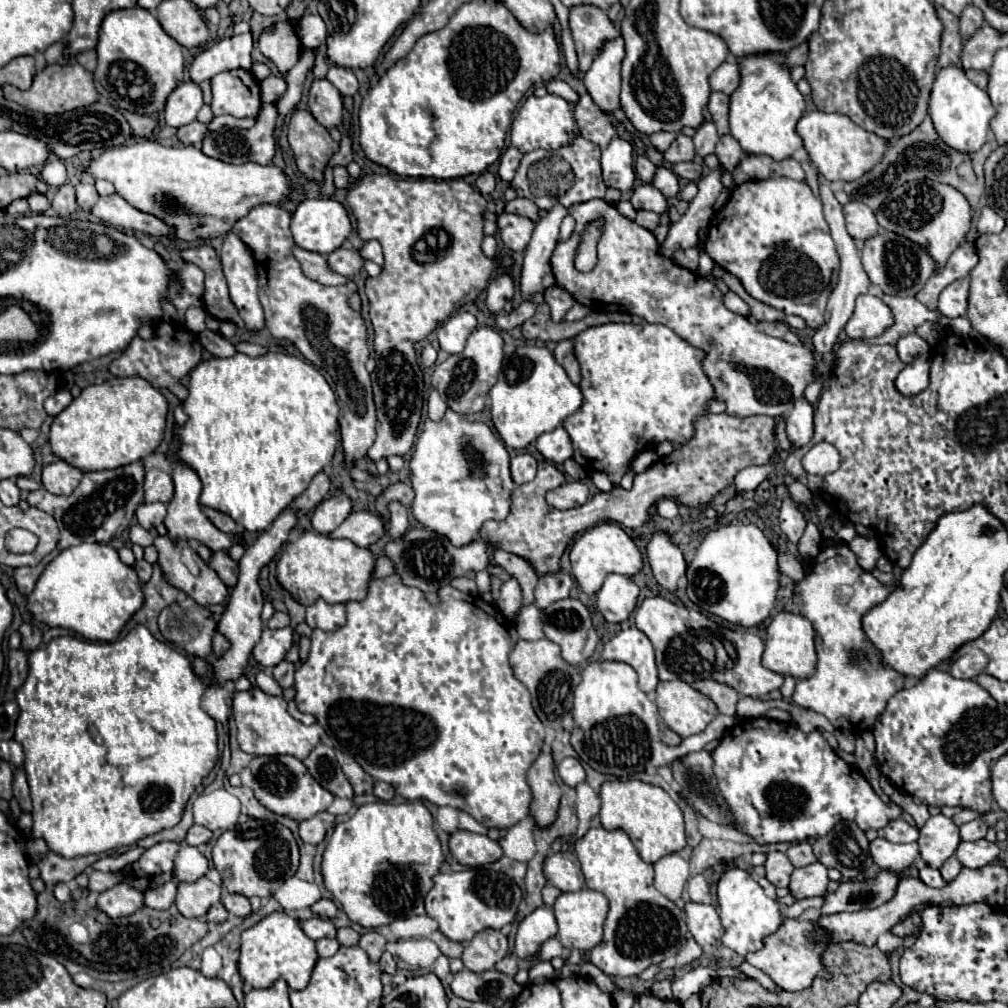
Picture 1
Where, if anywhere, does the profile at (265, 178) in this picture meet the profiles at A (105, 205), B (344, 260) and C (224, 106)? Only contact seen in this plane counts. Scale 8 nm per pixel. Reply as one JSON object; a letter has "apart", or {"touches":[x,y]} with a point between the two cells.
{"A":{"touches":[147,213]},"B":"apart","C":"apart"}

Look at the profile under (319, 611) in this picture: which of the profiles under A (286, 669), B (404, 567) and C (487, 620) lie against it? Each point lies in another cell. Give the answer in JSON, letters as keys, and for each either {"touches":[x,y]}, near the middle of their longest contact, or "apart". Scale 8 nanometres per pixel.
{"A":"apart","B":"apart","C":{"touches":[338,627]}}

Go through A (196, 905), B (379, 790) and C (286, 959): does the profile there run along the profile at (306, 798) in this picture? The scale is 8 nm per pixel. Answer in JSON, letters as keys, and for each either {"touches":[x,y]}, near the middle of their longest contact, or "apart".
{"A":"apart","B":"apart","C":"apart"}

